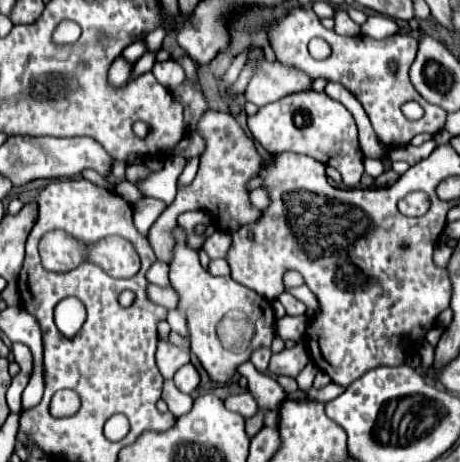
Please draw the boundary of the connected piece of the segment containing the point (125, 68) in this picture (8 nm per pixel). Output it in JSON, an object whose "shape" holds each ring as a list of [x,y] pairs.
{"shape":[[[122,55],[120,57],[116,57],[114,59],[114,63],[112,63],[112,67],[110,67],[110,73],[108,73],[108,79],[110,79],[110,83],[112,85],[116,85],[116,87],[120,87],[120,85],[126,85],[128,83],[128,79],[130,79],[130,75],[132,75],[132,63],[128,63]]]}

